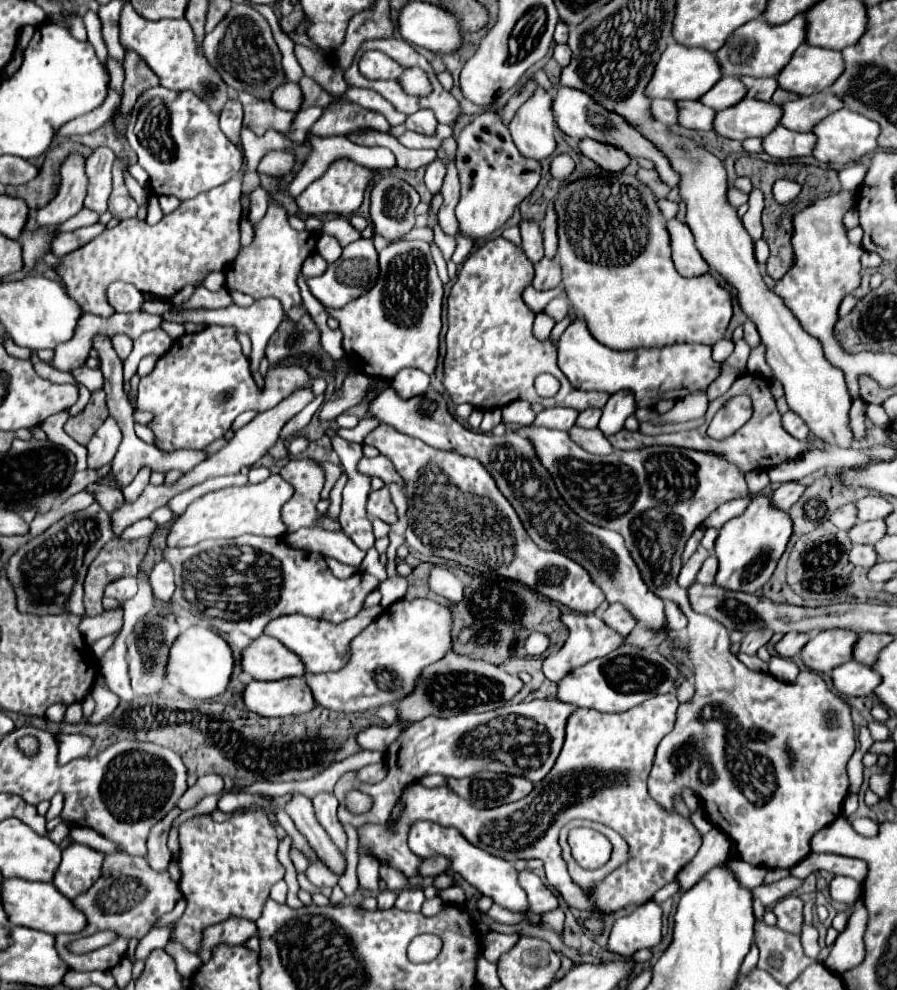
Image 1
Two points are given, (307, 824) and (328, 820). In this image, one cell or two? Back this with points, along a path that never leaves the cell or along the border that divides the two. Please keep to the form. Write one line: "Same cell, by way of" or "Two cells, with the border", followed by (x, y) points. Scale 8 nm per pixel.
Two cells, with the border (312, 800), (315, 816), (318, 818), (320, 825), (328, 832), (336, 847), (339, 847), (339, 850), (344, 853)

